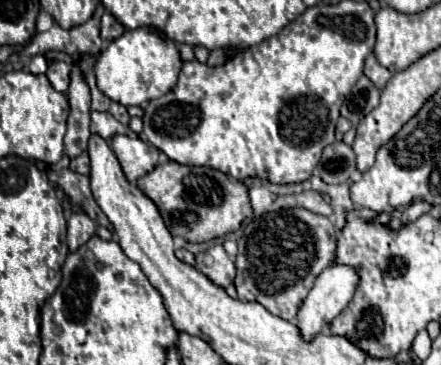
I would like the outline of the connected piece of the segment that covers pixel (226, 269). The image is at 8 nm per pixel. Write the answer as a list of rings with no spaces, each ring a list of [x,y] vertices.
[[[214,245],[208,251],[198,253],[196,267],[200,273],[204,273],[218,287],[228,287],[236,275],[234,259],[228,257],[228,253],[224,251],[222,245]]]

